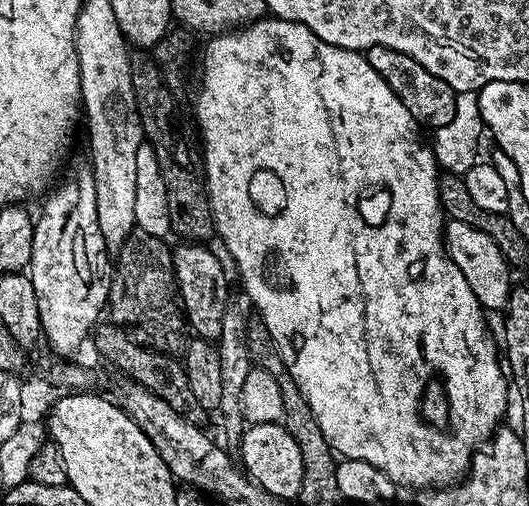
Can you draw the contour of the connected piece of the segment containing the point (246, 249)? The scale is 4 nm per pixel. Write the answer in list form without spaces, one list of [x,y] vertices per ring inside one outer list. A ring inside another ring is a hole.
[[[264,18],[242,28],[212,35],[208,40],[201,52],[206,59],[204,64],[206,83],[199,109],[194,112],[193,120],[199,123],[199,132],[203,135],[203,168],[201,167],[201,172],[205,177],[207,201],[211,207],[214,231],[217,233],[218,239],[223,239],[223,244],[227,247],[227,252],[231,255],[231,260],[235,263],[236,270],[239,271],[239,280],[243,283],[243,288],[247,291],[247,296],[251,299],[252,306],[256,308],[254,311],[263,320],[263,325],[269,330],[271,341],[276,344],[276,348],[280,352],[289,374],[293,374],[293,382],[297,382],[301,394],[305,394],[305,398],[309,402],[309,410],[313,410],[313,418],[317,418],[317,426],[321,426],[321,434],[325,434],[325,438],[331,444],[332,449],[340,457],[348,460],[369,462],[369,466],[377,466],[377,470],[385,473],[397,486],[408,484],[411,488],[419,488],[418,490],[434,490],[460,483],[464,479],[465,473],[470,469],[471,457],[475,455],[481,442],[486,441],[500,427],[501,421],[499,419],[502,418],[503,411],[507,408],[509,380],[505,375],[505,368],[501,363],[500,353],[499,356],[495,353],[495,344],[491,341],[490,334],[487,333],[487,324],[483,321],[485,309],[479,303],[477,294],[473,294],[473,290],[469,290],[469,282],[465,280],[465,274],[461,274],[461,270],[457,270],[457,266],[447,257],[445,251],[443,242],[445,213],[439,205],[439,177],[441,169],[435,161],[432,145],[427,140],[425,142],[419,137],[421,128],[420,125],[415,123],[413,114],[409,114],[405,102],[401,102],[401,98],[397,98],[397,94],[393,94],[393,90],[385,82],[385,78],[381,78],[377,74],[377,70],[373,70],[373,66],[369,66],[367,57],[362,51],[354,52],[348,48],[333,46],[329,42],[317,38],[317,34],[313,34],[313,30],[309,30],[309,26],[298,24],[292,20]],[[362,188],[387,188],[388,194],[391,195],[391,209],[388,210],[383,224],[366,224],[363,221],[363,216],[359,213],[359,191]],[[438,372],[443,375],[444,381],[431,380]]]

